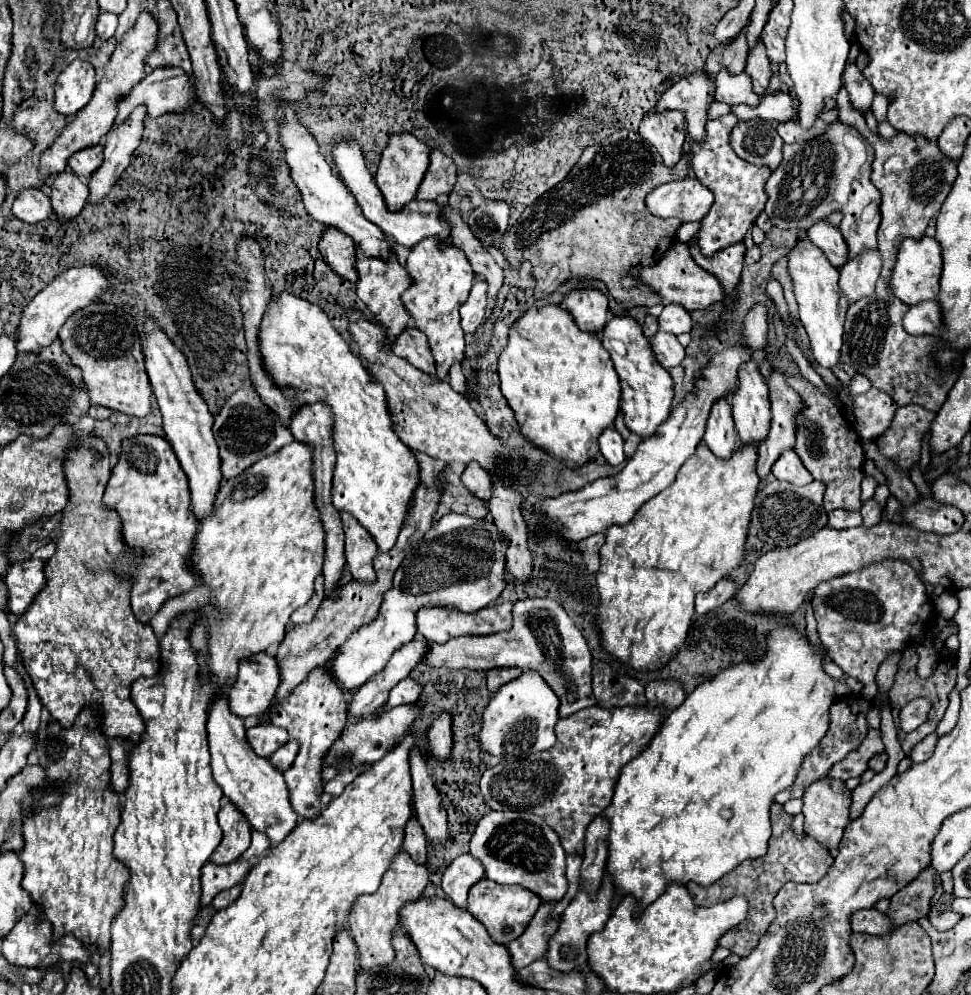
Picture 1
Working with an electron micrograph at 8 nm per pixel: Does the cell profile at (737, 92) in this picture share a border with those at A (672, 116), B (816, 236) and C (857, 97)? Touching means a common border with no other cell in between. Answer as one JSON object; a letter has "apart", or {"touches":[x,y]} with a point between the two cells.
{"A":"apart","B":"apart","C":"apart"}

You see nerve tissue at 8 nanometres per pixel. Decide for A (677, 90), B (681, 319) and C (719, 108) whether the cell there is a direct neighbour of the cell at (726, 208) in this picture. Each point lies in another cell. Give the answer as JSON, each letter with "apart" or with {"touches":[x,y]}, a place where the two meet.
{"A":{"touches":[706,135]},"B":"apart","C":{"touches":[720,117]}}

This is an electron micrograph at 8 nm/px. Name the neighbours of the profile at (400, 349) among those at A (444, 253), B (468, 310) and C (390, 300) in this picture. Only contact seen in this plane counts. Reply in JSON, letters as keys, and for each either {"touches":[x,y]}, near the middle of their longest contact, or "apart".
{"A":{"touches":[429,345]},"B":"apart","C":{"touches":[401,332]}}

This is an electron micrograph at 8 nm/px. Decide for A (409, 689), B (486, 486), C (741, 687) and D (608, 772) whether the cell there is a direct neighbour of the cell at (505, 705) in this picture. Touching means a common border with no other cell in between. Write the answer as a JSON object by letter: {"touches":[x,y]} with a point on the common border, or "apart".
{"A":"apart","B":"apart","C":"apart","D":{"touches":[537,752]}}

